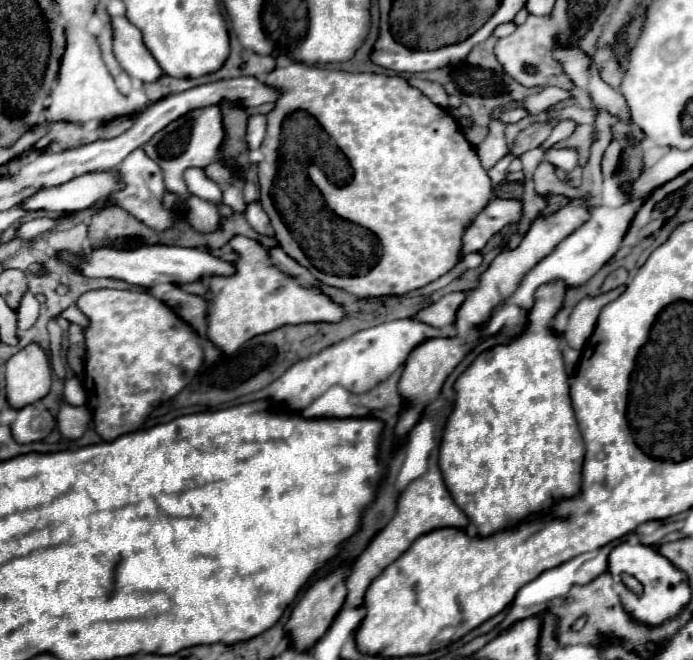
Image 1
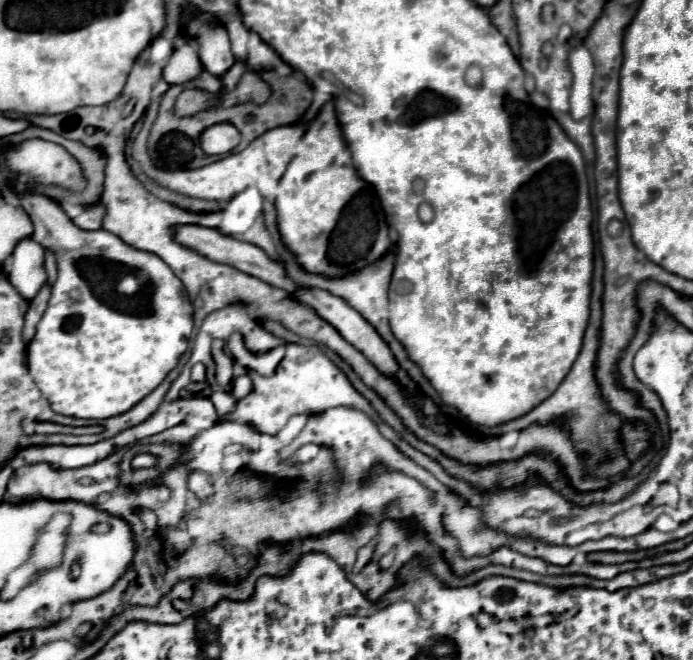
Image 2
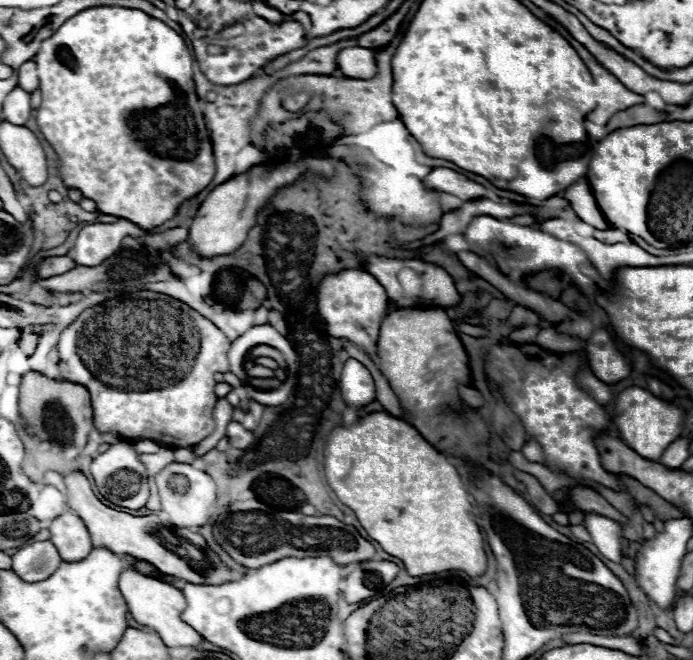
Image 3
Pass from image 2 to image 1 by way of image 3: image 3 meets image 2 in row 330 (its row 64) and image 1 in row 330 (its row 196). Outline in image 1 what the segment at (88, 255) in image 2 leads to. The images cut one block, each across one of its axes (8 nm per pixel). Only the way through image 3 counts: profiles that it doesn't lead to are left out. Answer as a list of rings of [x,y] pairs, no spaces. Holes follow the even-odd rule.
[[[90,290],[80,296],[78,308],[90,318],[86,334],[86,378],[92,380],[100,408],[94,408],[96,432],[102,440],[114,440],[120,434],[140,430],[156,404],[174,398],[202,366],[202,350],[194,340],[192,328],[182,322],[174,310],[144,292],[130,290]]]

